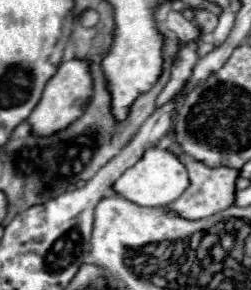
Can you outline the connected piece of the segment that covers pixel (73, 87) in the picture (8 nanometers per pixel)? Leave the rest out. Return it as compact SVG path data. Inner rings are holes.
M73 58L69 62L61 62L61 66L57 68L57 74L47 82L47 88L43 90L39 104L35 106L35 110L29 116L33 134L51 136L51 134L67 128L67 124L71 124L73 120L77 120L83 114L85 104L93 96L93 78L91 78L89 68L91 68L89 60Z

